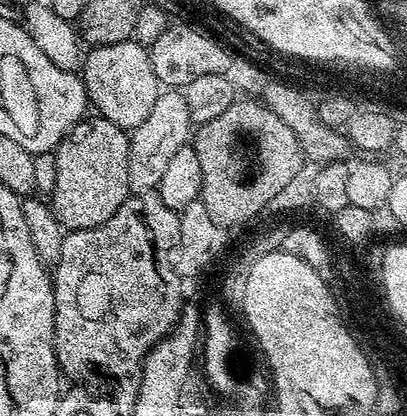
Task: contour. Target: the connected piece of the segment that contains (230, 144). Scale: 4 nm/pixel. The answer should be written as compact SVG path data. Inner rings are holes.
M237 98L230 109L214 117L214 121L199 124L194 131L194 146L202 164L199 199L219 224L238 223L253 213L268 210L270 201L306 162L298 137L290 133L286 121L253 99Z

